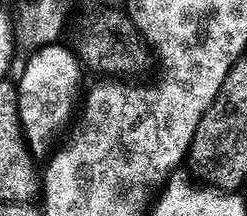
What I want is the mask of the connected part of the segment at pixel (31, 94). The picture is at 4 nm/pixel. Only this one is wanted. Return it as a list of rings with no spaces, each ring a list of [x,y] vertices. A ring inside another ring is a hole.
[[[41,46],[41,51],[29,61],[24,76],[18,79],[20,128],[24,131],[24,138],[28,140],[29,149],[37,157],[47,156],[57,146],[56,138],[63,133],[64,126],[66,131],[73,122],[78,111],[78,100],[81,98],[80,82],[86,78],[75,50],[71,46],[60,46]]]

